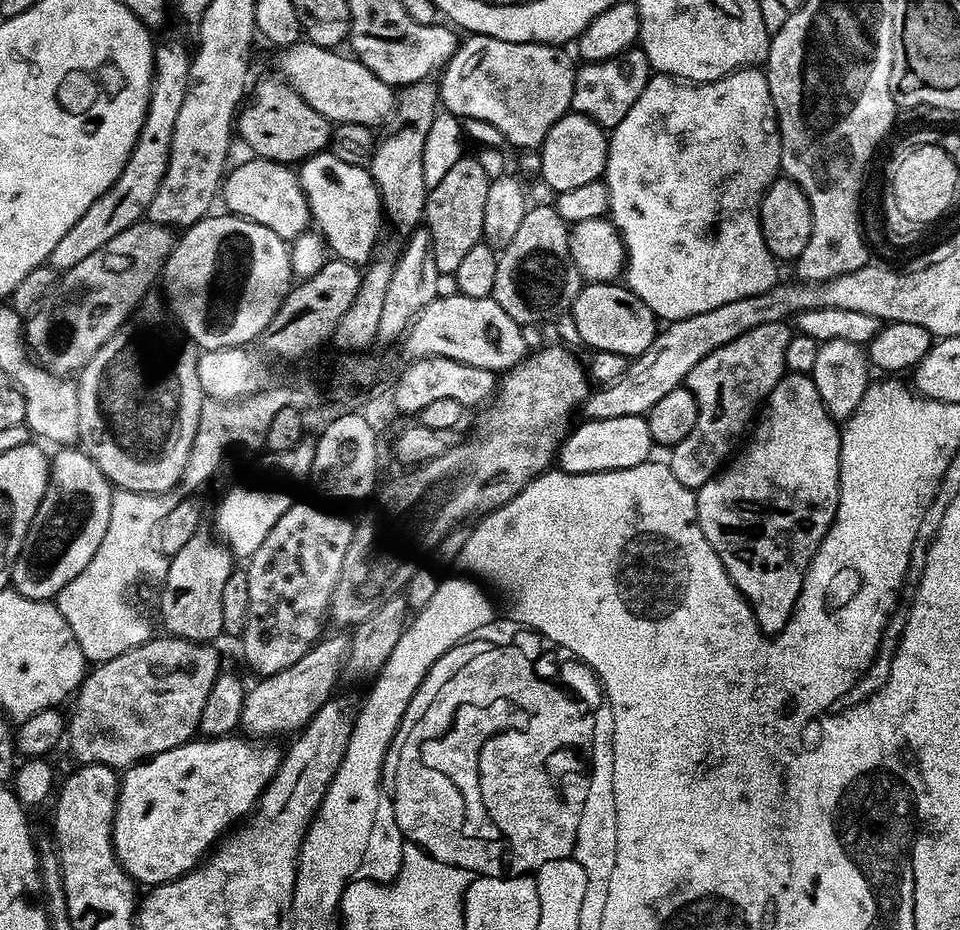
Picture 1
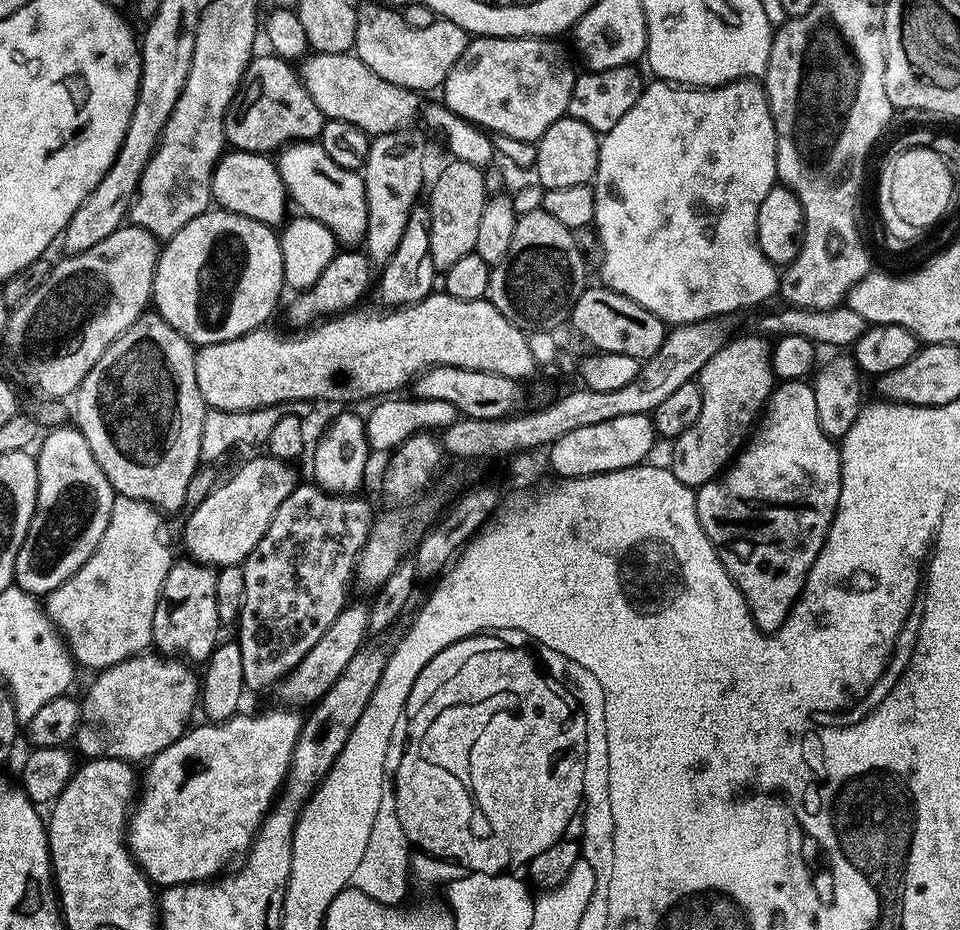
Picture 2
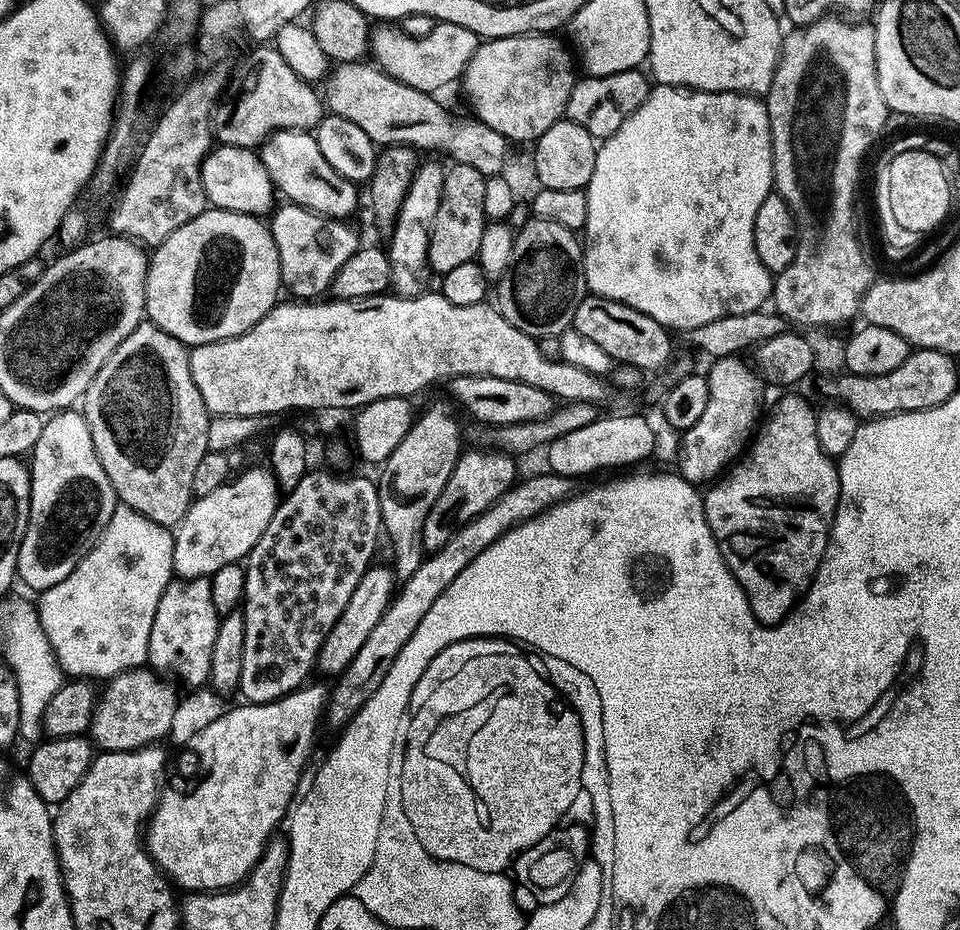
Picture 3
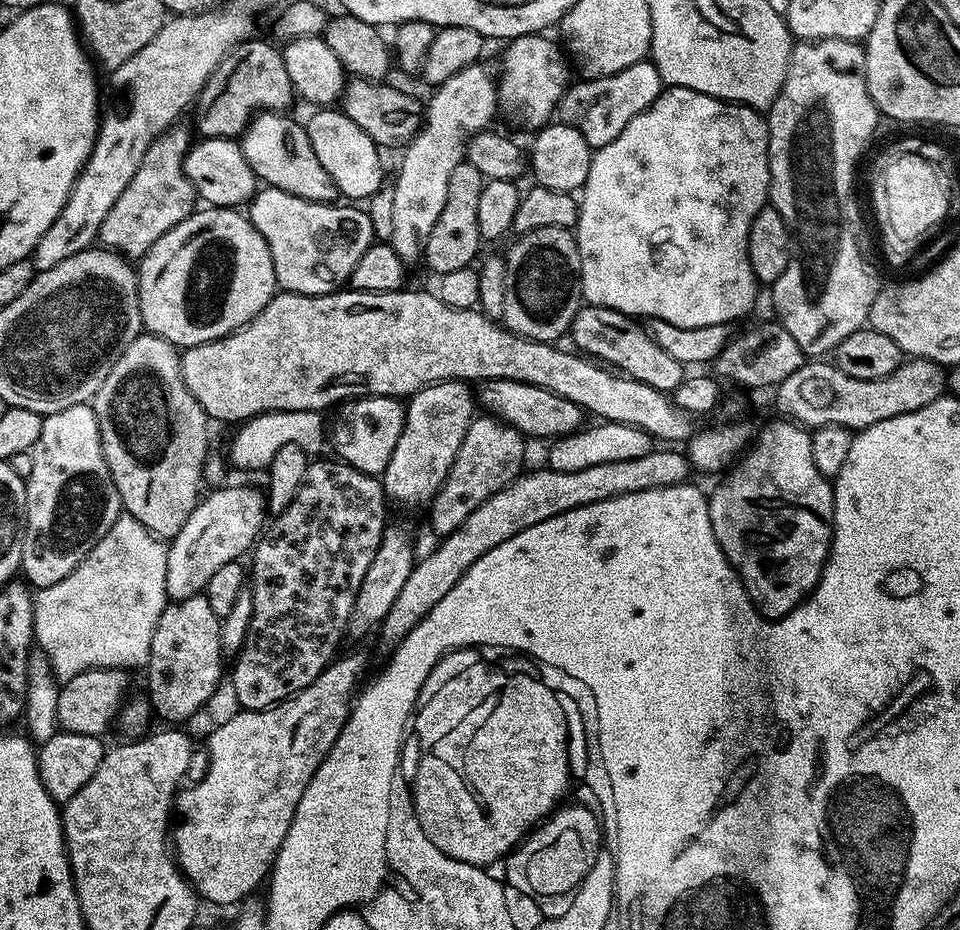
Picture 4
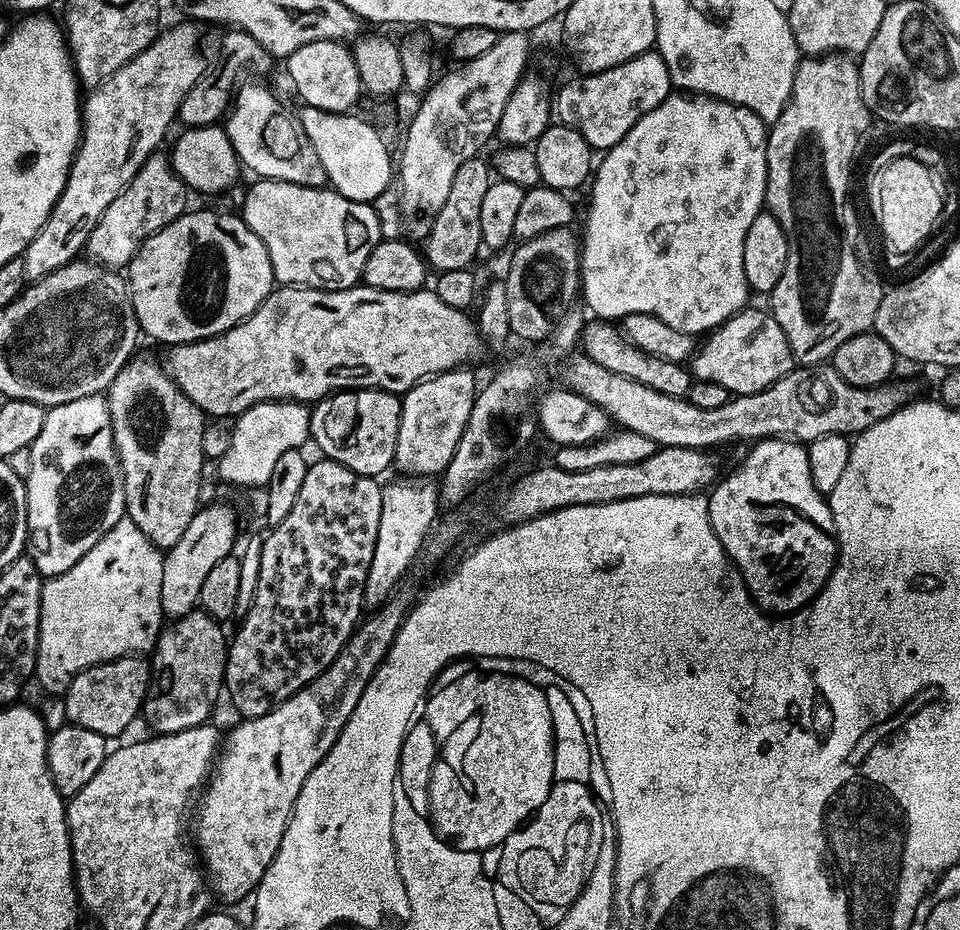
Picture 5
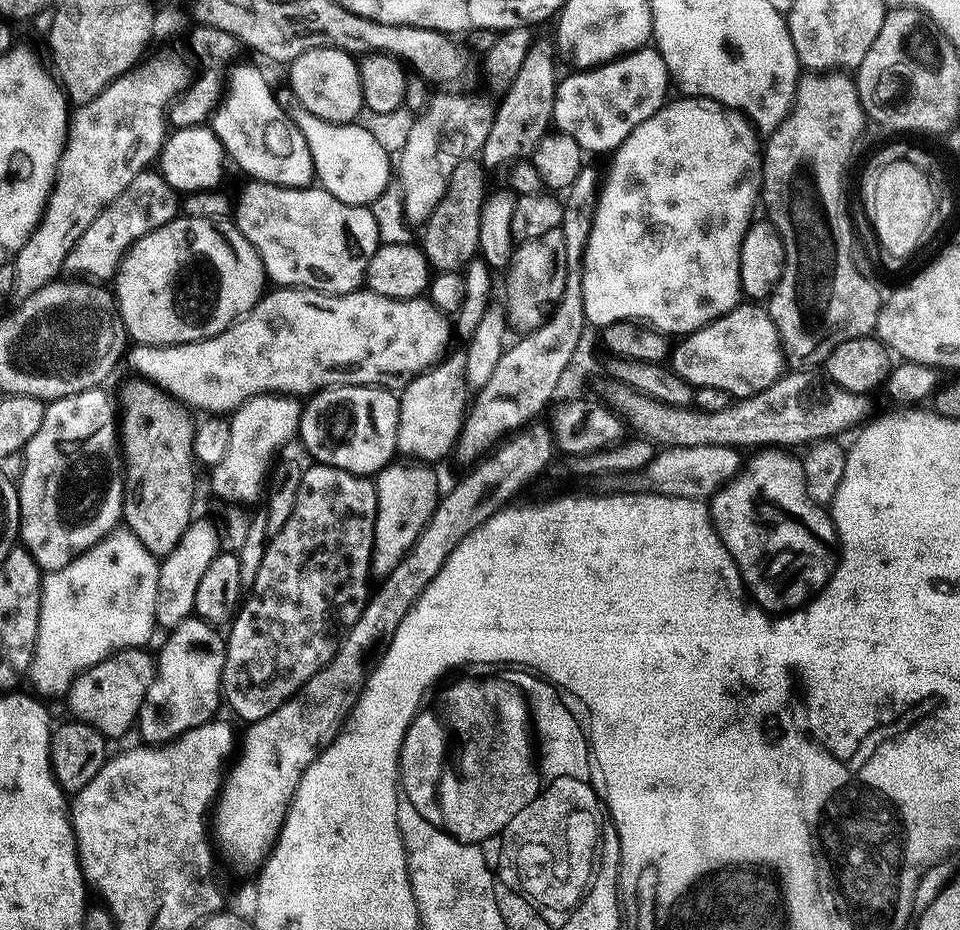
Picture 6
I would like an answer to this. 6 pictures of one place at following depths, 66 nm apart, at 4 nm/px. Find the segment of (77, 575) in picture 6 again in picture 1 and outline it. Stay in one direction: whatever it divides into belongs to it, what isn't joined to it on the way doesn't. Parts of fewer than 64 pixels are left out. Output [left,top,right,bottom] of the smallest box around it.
[54,488,176,662]

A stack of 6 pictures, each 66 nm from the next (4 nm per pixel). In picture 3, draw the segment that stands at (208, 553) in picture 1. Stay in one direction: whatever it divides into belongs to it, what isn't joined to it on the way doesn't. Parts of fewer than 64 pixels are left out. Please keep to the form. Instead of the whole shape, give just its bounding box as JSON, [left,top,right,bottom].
[148,579,220,690]

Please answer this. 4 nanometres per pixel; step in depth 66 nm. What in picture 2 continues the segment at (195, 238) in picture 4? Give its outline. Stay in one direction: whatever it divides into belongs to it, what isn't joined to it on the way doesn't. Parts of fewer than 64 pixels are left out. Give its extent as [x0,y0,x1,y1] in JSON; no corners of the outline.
[150,210,285,346]

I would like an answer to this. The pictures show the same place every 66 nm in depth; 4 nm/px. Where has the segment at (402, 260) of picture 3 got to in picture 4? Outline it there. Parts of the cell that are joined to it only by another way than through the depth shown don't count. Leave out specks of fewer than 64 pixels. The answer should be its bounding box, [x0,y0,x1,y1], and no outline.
[388,62,499,264]

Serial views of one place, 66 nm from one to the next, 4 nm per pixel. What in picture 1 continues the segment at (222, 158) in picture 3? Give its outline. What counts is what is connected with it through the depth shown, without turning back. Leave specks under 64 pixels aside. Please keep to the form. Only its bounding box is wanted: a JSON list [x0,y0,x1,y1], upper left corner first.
[222,158,312,242]

